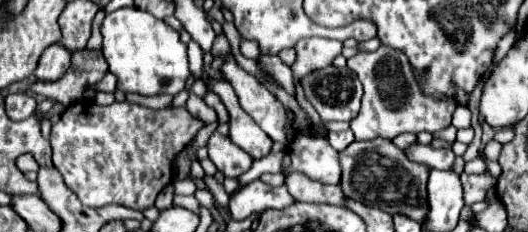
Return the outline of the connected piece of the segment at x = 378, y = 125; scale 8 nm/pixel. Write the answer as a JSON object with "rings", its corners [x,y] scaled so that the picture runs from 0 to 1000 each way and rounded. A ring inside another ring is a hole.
{"rings":[[[714,207],[710,224],[680,224],[657,259],[657,293],[676,319],[688,362],[688,431],[676,509],[665,517],[665,560],[672,603],[710,603],[710,595],[748,595],[759,569],[831,569],[854,534],[854,491],[862,474],[858,431],[824,431],[797,397],[786,319],[778,310],[775,259],[763,224],[744,207]]]}

